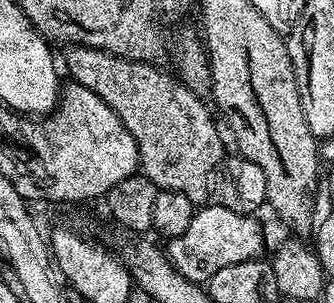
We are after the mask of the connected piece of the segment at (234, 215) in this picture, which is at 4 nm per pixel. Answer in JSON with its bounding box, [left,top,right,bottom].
[168,205,262,285]

